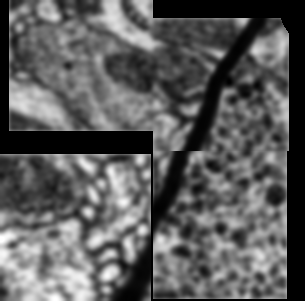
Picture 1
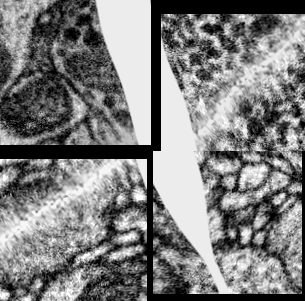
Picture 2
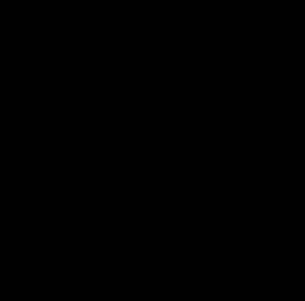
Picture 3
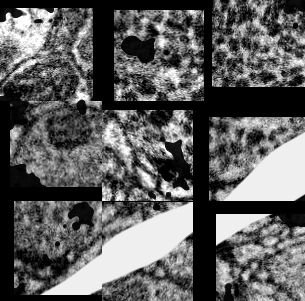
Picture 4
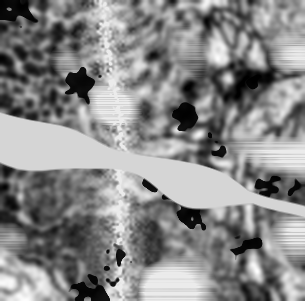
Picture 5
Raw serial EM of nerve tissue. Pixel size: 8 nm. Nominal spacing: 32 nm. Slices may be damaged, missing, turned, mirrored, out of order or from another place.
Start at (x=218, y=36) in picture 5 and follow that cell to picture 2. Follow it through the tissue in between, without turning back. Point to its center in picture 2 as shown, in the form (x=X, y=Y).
(x=253, y=174)

